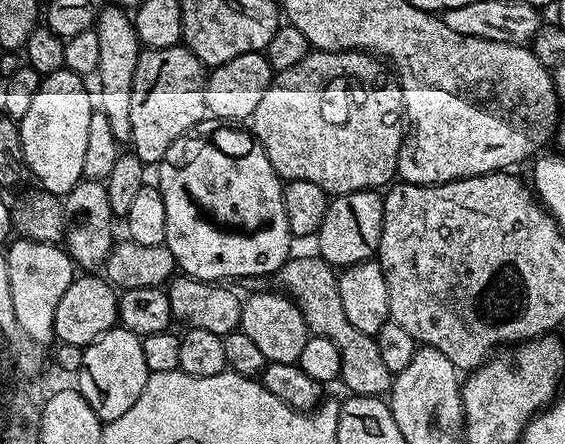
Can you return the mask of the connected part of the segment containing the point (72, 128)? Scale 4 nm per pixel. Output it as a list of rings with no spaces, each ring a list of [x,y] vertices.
[[[67,69],[43,76],[26,117],[18,120],[22,137],[22,153],[31,178],[41,183],[49,195],[63,197],[84,179],[82,161],[86,157],[86,132],[90,129],[90,117],[94,99],[84,88],[85,80]]]

